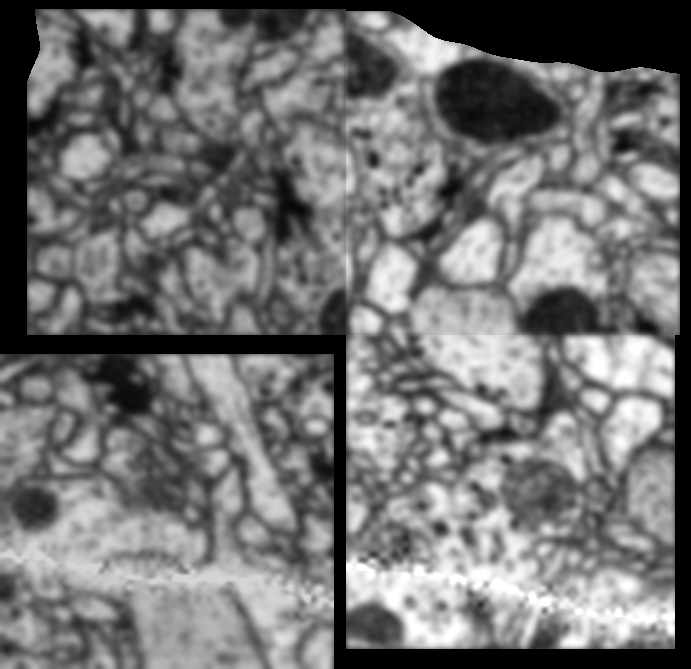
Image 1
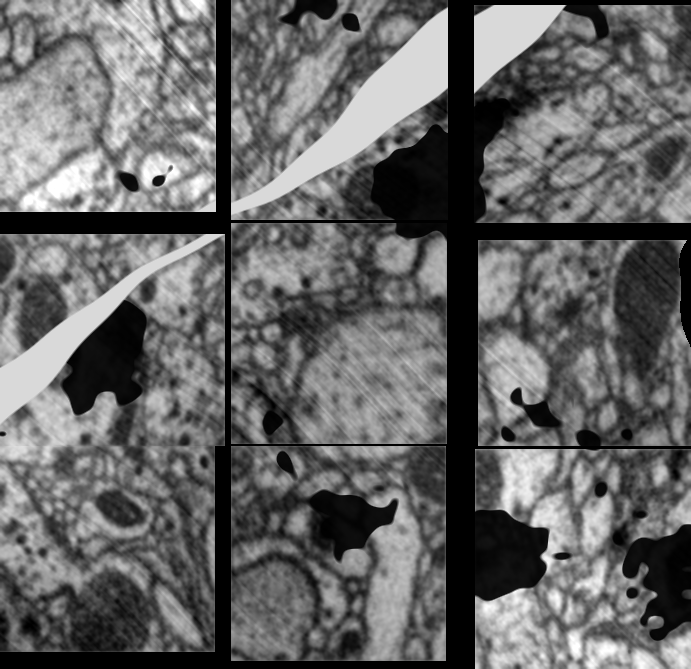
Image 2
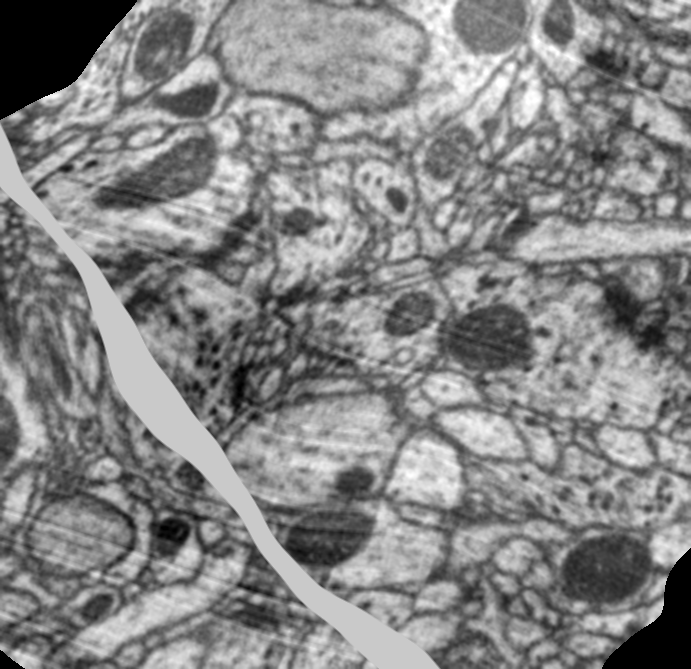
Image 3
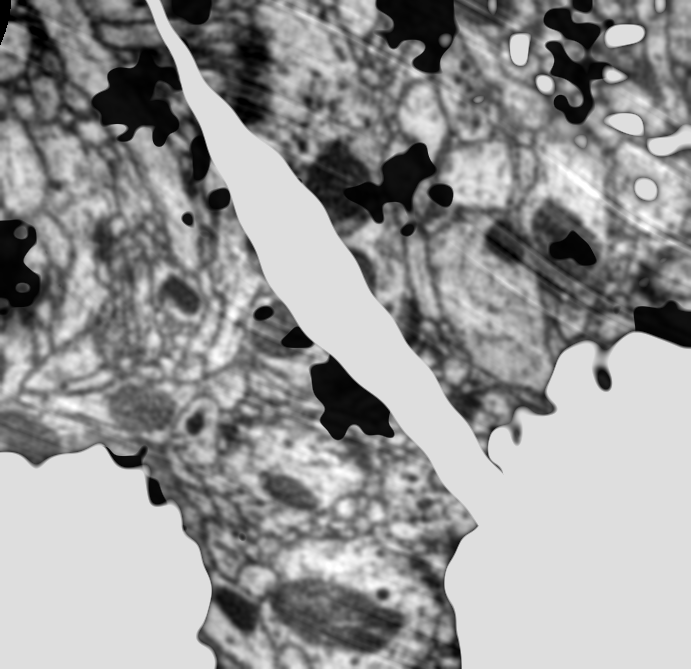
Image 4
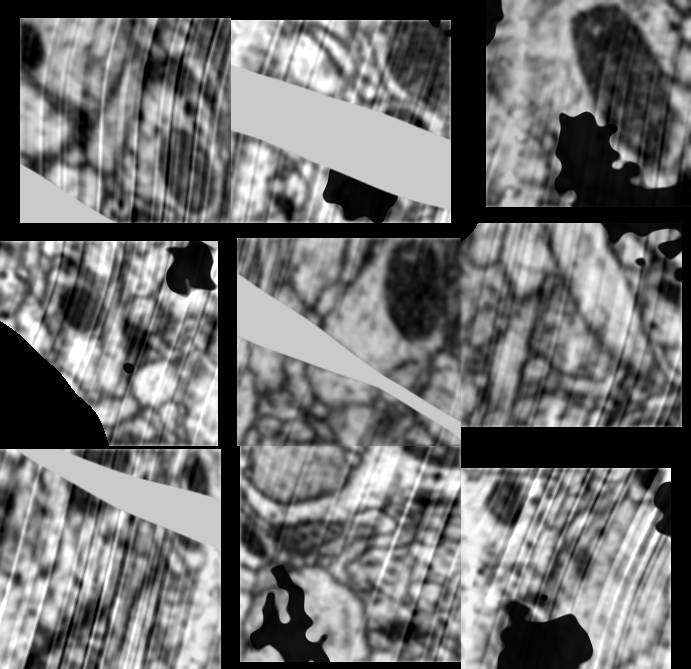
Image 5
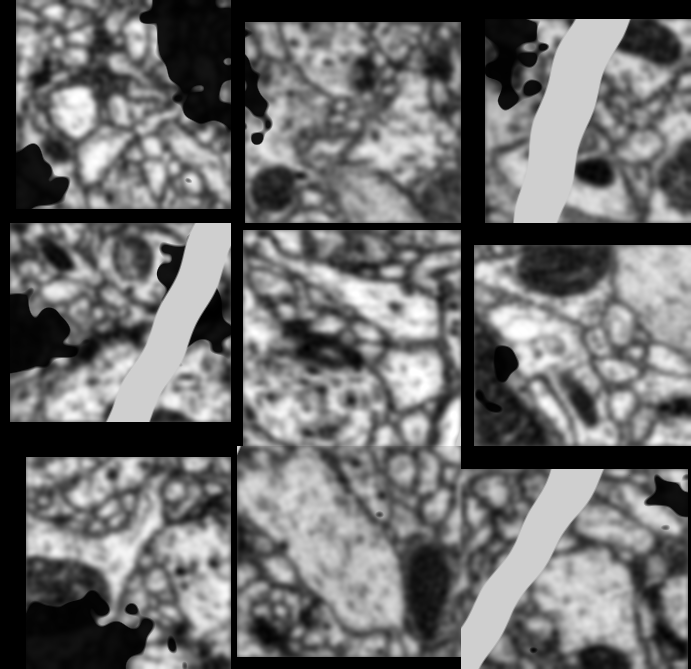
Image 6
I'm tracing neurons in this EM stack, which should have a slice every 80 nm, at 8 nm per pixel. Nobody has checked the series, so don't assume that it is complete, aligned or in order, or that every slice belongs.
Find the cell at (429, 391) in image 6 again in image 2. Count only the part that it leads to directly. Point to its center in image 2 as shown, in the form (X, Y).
(396, 253)

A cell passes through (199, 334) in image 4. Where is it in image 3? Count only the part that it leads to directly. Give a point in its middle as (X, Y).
(458, 230)

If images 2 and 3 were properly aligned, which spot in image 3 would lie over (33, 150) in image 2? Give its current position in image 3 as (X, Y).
(268, 62)

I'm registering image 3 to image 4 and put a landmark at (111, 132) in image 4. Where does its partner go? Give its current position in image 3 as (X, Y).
(655, 217)

